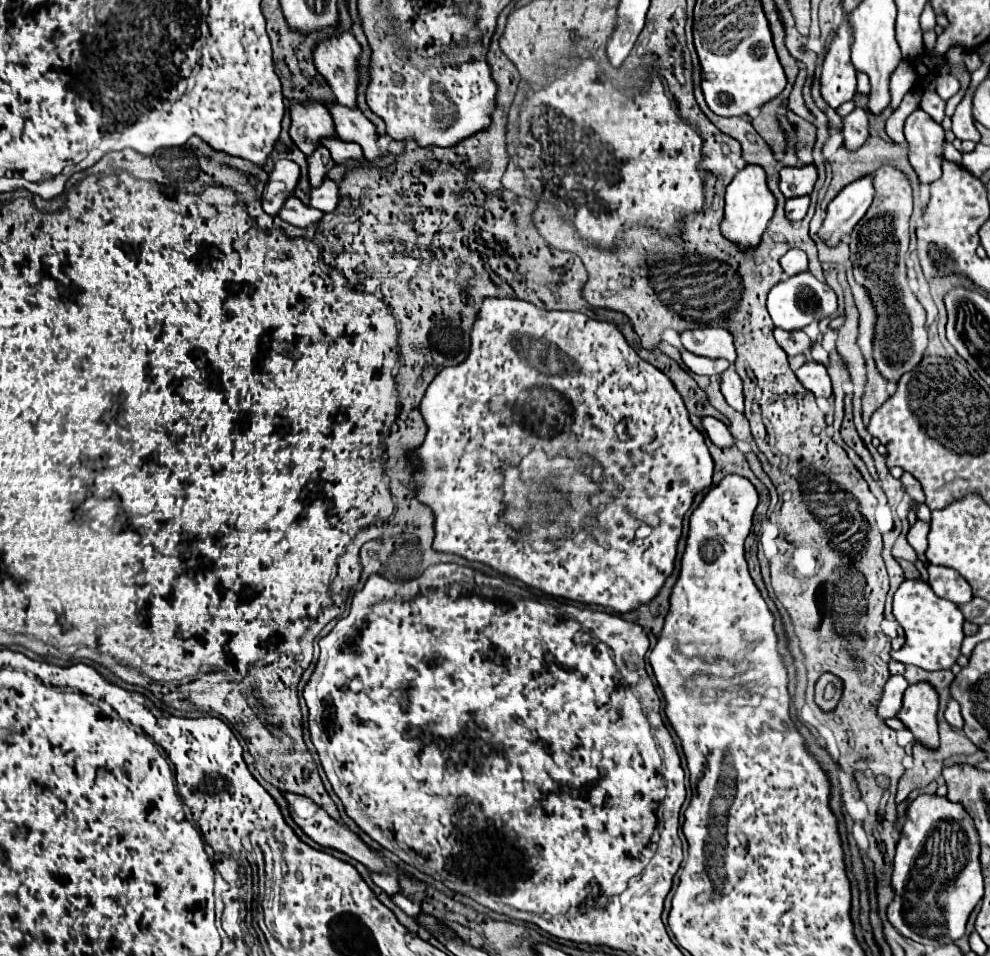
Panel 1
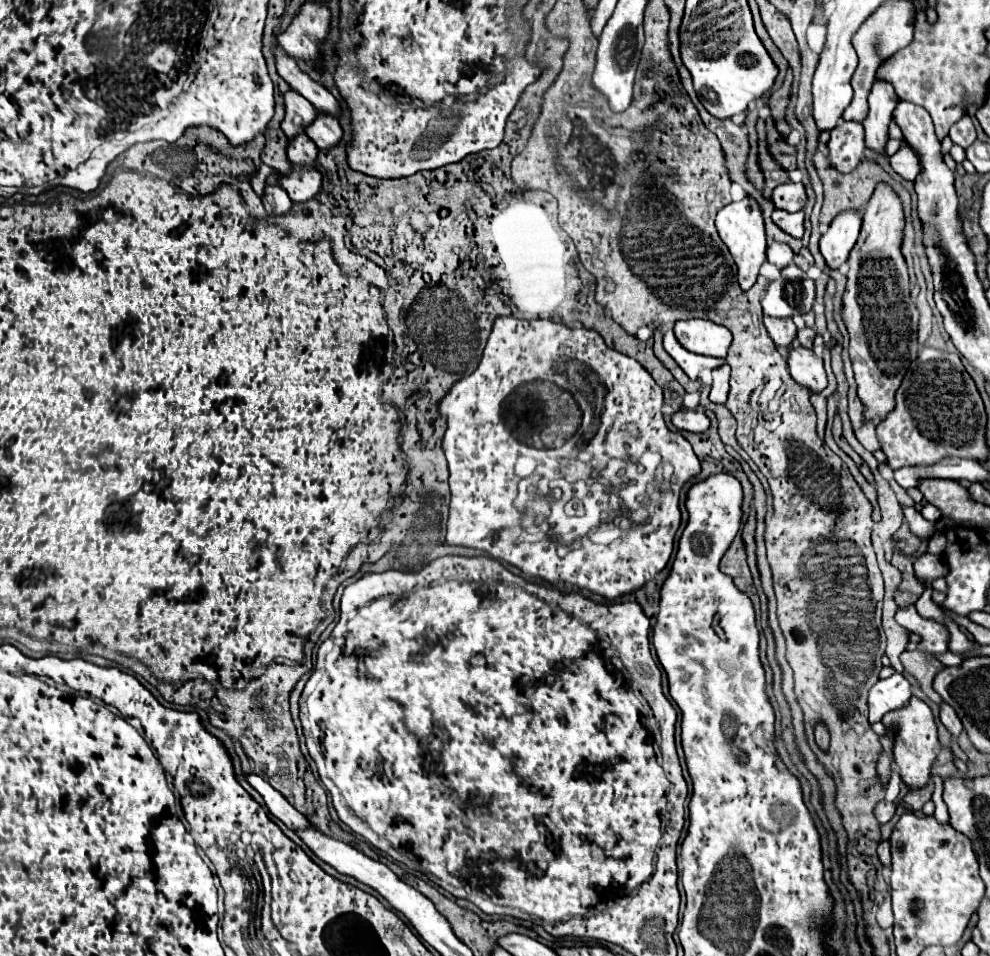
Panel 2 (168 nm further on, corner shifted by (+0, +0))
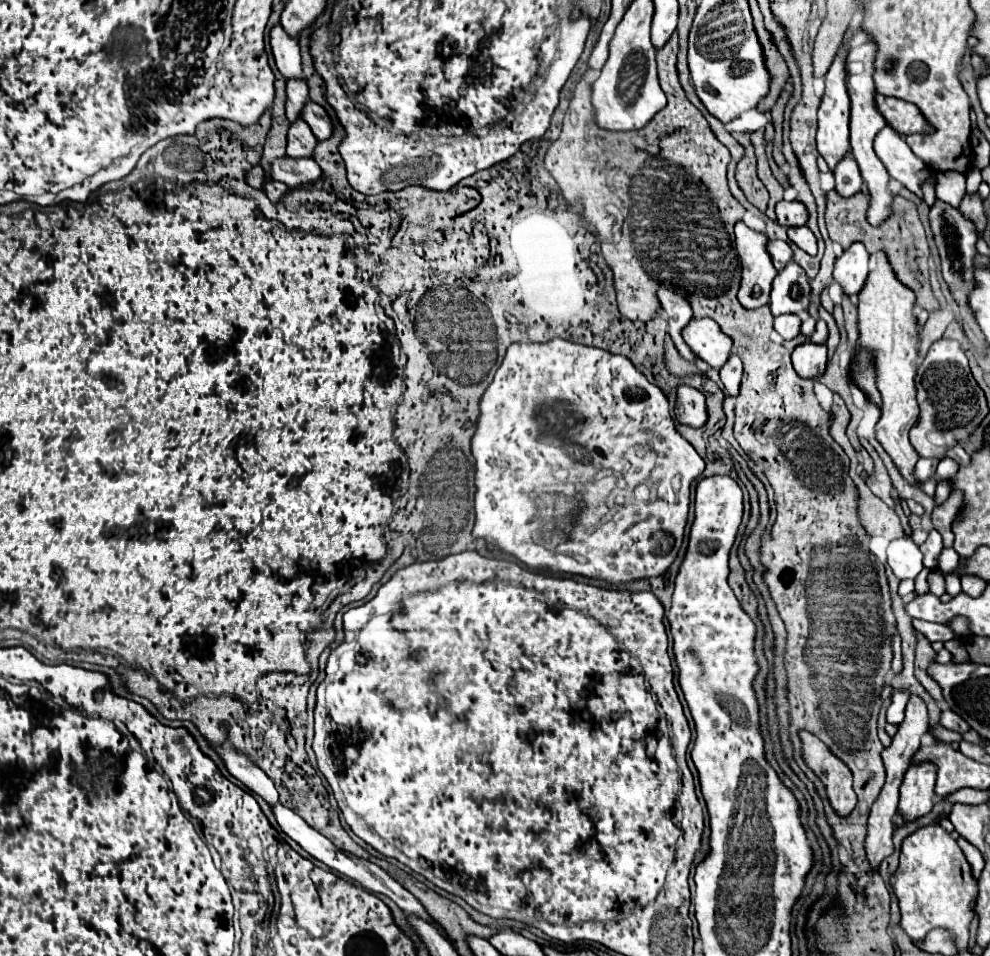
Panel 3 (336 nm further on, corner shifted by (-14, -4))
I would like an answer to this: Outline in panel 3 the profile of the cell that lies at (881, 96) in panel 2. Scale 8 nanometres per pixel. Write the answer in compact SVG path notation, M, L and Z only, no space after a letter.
M886 124L874 138L874 150L888 174L922 198L920 182L926 178L926 164L912 154L904 136Z

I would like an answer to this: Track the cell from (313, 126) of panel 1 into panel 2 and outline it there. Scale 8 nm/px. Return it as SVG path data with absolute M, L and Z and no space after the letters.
M288 90L288 94L284 94L284 110L286 116L282 120L282 130L288 138L304 132L304 128L316 118L316 108L294 90Z

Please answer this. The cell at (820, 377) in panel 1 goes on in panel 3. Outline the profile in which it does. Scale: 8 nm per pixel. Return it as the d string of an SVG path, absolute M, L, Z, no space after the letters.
M804 342L792 352L792 364L802 378L820 378L826 372L826 346Z

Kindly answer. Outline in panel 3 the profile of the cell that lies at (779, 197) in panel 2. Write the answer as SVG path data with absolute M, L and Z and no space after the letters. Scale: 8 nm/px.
M782 200L776 204L776 216L784 226L802 226L808 222L808 208L798 200Z

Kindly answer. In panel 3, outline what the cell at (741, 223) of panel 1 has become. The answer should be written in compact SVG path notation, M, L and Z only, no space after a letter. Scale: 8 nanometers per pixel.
M736 222L736 252L742 262L742 282L738 300L746 308L760 308L770 300L770 286L778 270L768 254L768 236L764 232L748 228L744 222Z

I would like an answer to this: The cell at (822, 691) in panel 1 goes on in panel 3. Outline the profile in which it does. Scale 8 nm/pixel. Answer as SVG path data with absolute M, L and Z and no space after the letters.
M800 732L804 744L804 758L808 766L822 778L826 784L826 792L830 798L832 808L838 814L850 814L856 806L856 794L852 790L852 772L840 758L836 758L830 748L814 738L810 732Z

